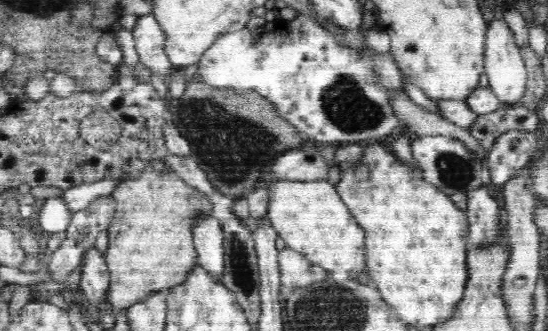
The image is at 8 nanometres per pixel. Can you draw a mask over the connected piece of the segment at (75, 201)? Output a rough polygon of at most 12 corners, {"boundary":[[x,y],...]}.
{"boundary":[[111,178],[64,190],[71,212],[110,195],[120,182]]}

